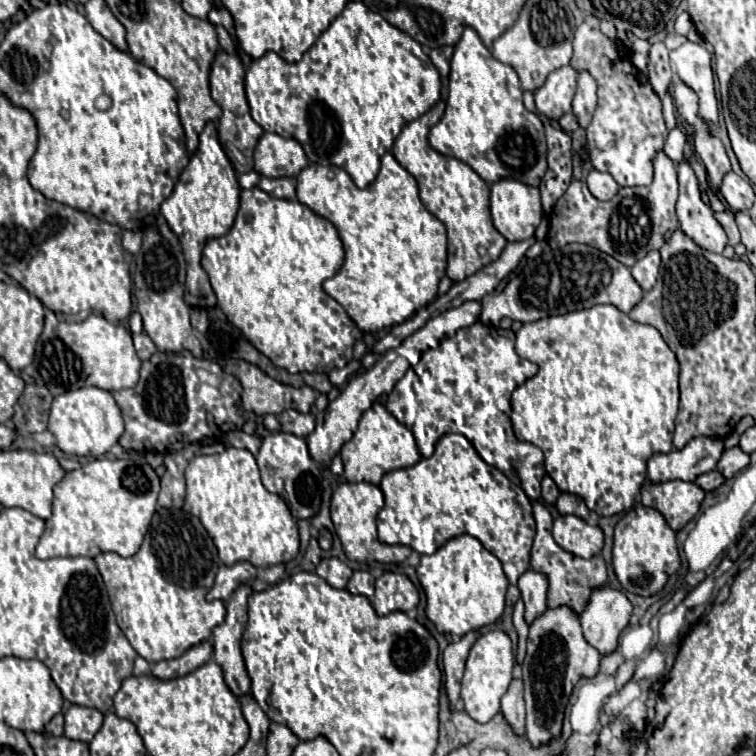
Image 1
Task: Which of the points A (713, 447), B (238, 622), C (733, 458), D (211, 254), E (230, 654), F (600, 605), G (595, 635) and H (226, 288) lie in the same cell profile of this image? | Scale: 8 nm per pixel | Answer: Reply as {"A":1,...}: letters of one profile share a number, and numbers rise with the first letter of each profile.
{"A":1,"B":2,"C":3,"D":4,"E":2,"F":5,"G":5,"H":4}

